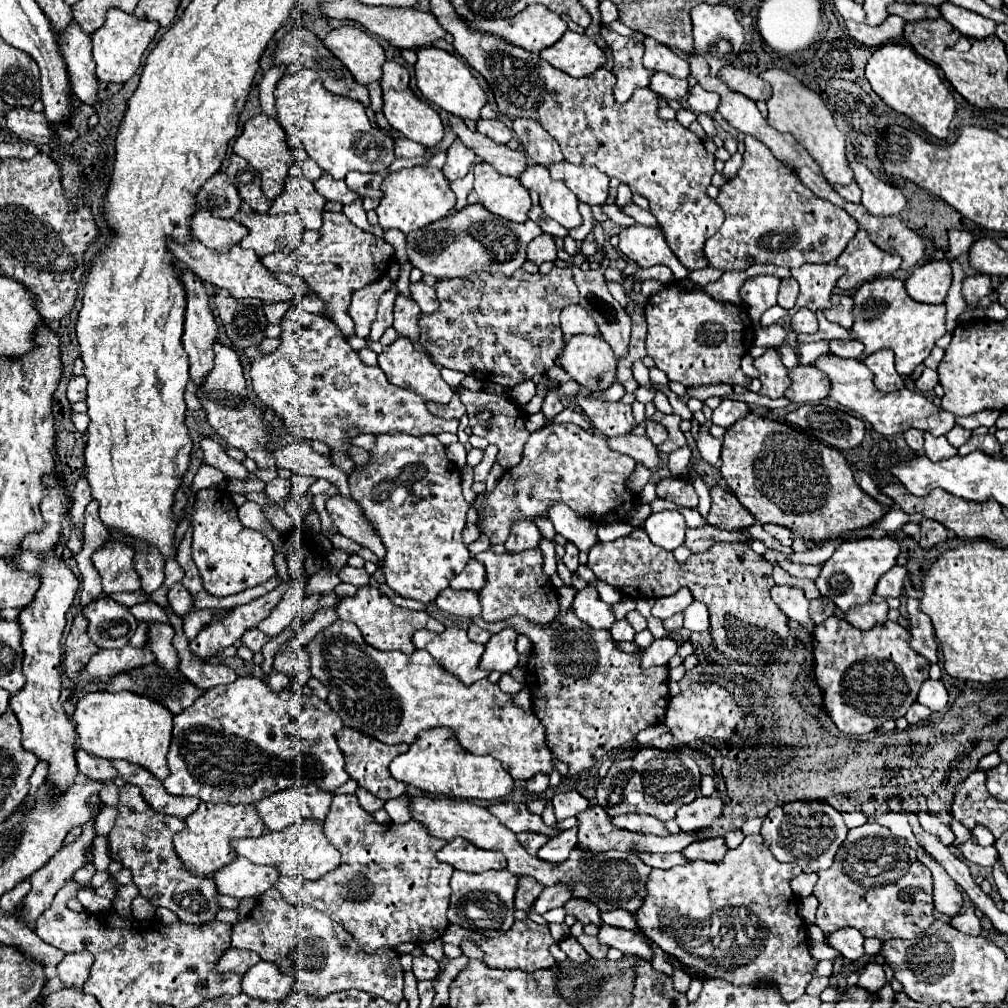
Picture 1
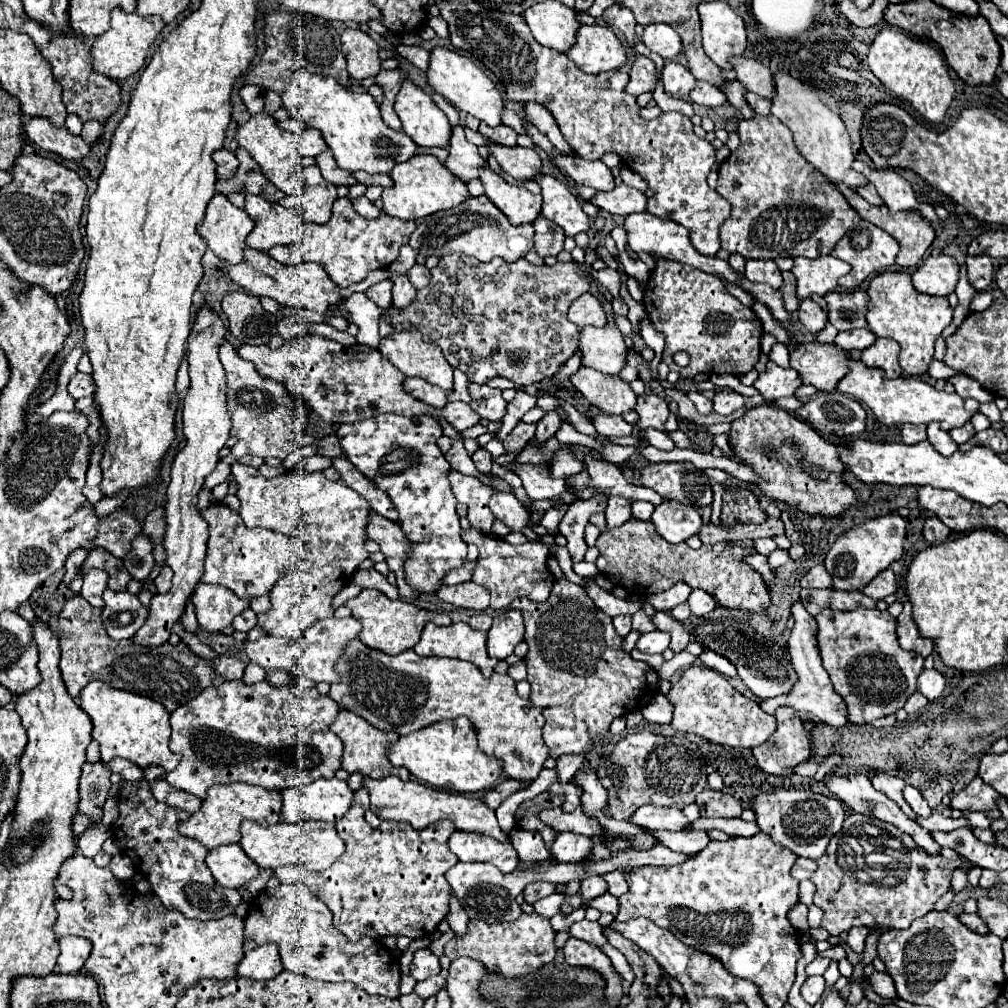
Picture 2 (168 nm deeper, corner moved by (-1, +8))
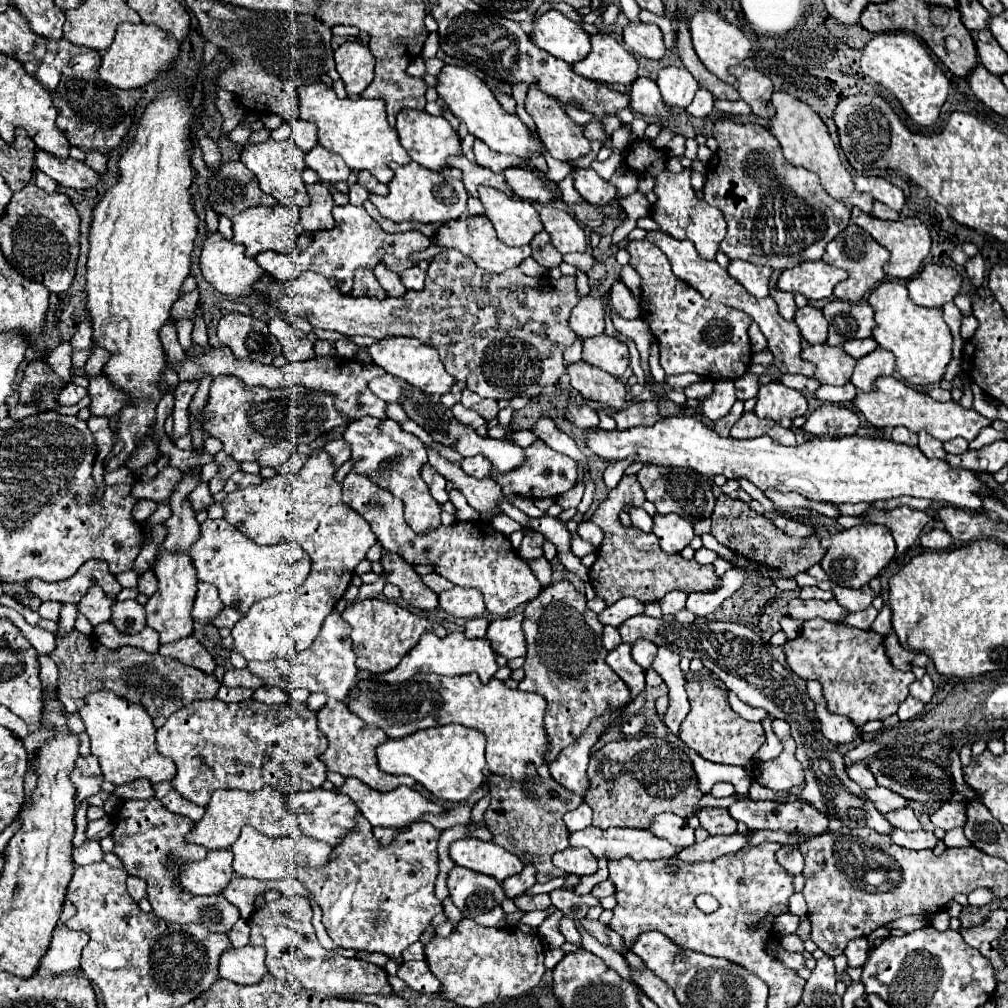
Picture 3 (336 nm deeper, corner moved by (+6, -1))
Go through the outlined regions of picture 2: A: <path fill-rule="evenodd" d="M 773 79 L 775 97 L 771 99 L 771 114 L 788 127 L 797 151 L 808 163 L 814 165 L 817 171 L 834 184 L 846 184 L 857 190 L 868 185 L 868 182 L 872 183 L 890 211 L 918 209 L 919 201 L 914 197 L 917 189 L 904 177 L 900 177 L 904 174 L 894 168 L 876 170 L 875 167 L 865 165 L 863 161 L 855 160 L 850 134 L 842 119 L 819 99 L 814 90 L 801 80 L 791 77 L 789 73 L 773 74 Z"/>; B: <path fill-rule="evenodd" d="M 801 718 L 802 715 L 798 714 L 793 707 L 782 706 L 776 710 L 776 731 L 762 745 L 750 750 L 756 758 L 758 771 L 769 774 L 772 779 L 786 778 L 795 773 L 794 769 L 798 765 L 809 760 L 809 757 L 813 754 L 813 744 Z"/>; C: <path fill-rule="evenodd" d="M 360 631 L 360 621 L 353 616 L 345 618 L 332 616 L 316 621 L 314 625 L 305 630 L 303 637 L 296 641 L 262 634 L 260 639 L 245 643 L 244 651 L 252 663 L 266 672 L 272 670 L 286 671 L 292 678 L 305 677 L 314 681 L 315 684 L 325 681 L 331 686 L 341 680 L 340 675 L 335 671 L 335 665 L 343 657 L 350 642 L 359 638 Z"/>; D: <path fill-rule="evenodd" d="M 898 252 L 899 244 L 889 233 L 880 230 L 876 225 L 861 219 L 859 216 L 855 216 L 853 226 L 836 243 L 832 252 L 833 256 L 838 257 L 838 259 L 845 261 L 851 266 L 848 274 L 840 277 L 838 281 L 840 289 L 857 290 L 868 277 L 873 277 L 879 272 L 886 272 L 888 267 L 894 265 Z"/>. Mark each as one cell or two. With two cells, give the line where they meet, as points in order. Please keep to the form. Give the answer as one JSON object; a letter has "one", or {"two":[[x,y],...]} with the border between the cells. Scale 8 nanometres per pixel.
{"A":{"two":[[855,160],[851,167],[860,172],[868,181]]},"B":"one","C":"one","D":"one"}

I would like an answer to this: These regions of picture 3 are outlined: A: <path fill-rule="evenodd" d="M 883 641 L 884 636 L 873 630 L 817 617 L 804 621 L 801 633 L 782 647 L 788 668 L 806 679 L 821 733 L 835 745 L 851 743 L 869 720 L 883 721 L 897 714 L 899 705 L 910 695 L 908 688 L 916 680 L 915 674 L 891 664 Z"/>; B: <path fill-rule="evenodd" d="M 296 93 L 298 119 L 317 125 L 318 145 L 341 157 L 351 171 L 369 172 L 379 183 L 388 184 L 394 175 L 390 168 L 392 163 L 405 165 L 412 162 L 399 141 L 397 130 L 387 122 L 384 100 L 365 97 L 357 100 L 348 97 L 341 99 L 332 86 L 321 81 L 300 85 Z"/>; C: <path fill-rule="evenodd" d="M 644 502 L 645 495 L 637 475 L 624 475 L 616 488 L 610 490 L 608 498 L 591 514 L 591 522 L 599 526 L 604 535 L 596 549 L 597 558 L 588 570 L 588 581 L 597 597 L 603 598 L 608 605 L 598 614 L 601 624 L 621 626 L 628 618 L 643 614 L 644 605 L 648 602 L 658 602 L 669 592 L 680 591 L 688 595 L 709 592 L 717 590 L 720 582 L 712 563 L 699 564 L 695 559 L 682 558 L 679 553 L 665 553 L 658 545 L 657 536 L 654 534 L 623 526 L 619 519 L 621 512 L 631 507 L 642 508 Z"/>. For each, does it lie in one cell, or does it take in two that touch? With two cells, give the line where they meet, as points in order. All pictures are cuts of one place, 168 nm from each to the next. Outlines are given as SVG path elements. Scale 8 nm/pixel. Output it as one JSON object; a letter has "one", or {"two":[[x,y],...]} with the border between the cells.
{"A":{"two":[[806,679],[816,679],[821,685],[826,707],[833,713],[845,715],[859,729]]},"B":"one","C":{"two":[[644,604],[635,597],[625,596],[608,605]]}}

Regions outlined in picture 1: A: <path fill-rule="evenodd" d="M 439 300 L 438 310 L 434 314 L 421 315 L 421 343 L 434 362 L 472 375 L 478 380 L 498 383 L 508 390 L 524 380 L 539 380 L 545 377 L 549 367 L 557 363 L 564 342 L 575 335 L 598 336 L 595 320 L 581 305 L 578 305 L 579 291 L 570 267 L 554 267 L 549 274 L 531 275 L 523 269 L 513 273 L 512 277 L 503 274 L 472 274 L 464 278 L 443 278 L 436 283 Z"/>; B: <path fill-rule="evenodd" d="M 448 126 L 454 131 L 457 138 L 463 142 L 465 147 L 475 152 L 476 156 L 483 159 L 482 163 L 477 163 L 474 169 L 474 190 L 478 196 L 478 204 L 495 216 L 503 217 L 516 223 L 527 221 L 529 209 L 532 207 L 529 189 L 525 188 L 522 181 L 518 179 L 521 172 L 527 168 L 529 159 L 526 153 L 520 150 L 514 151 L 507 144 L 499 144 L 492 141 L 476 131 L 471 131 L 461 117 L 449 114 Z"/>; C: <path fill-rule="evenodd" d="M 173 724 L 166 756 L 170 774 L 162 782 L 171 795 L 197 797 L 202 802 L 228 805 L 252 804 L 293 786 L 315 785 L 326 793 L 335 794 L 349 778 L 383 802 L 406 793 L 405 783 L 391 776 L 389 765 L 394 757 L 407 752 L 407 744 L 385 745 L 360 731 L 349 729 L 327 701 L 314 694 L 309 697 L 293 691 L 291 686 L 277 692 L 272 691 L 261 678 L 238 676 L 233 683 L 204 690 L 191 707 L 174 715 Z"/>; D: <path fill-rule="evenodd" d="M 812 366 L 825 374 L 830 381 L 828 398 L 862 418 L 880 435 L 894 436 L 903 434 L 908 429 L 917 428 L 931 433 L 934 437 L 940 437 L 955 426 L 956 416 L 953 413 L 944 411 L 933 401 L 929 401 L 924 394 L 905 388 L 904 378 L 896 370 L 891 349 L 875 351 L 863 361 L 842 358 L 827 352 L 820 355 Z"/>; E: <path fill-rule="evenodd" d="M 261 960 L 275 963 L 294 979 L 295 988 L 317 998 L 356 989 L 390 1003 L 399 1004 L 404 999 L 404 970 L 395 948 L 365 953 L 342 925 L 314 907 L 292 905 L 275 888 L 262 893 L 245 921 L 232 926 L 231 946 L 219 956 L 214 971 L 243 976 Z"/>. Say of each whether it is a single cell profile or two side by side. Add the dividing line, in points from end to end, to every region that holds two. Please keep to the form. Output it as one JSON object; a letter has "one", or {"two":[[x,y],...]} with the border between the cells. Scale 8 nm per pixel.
{"A":{"two":[[577,304],[568,304],[559,313],[559,328],[565,340]]},"B":{"two":[[483,162],[486,161],[502,174],[512,175],[517,178]]},"C":{"two":[[343,725],[335,733],[335,737],[343,756],[344,770],[350,777]]},"D":{"two":[[863,361],[873,375],[873,383],[882,391],[888,392],[904,388]]},"E":{"two":[[231,946],[253,950],[262,959]]}}

